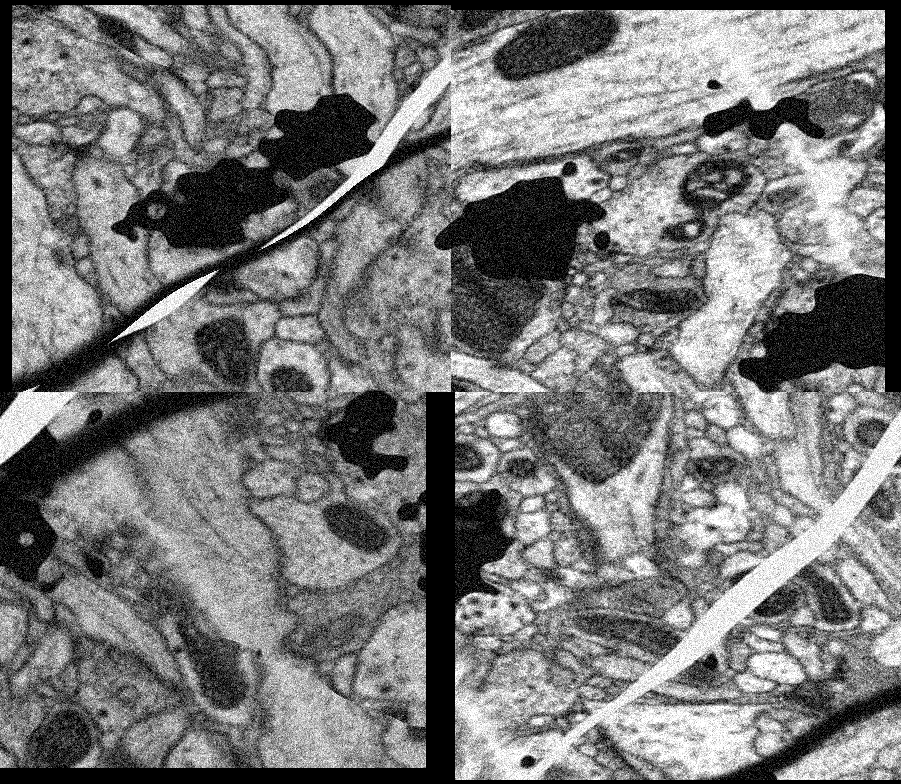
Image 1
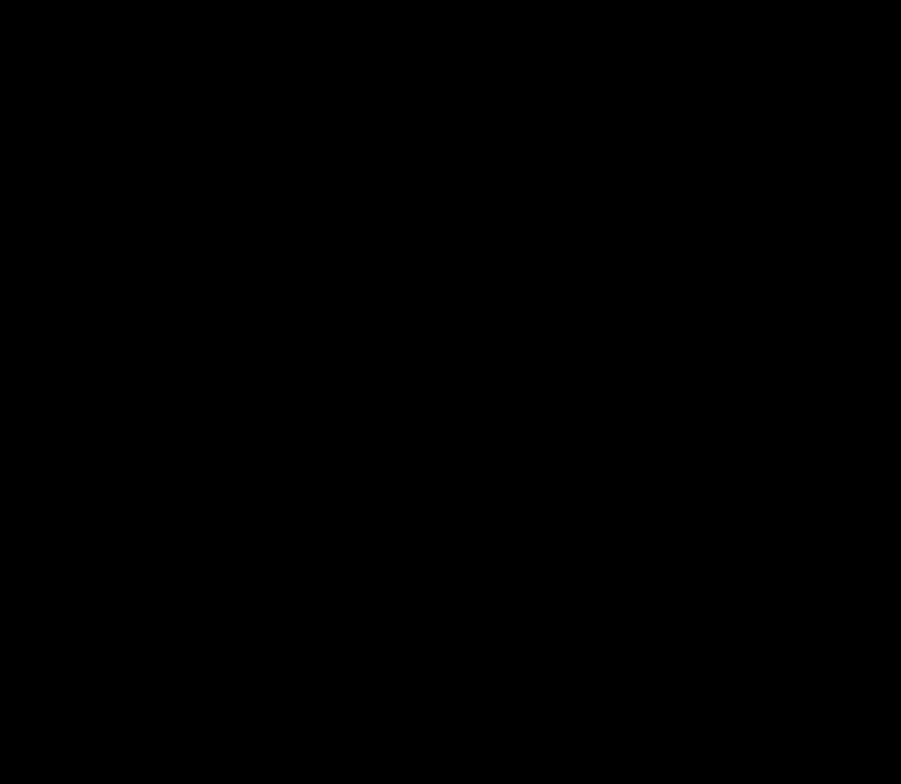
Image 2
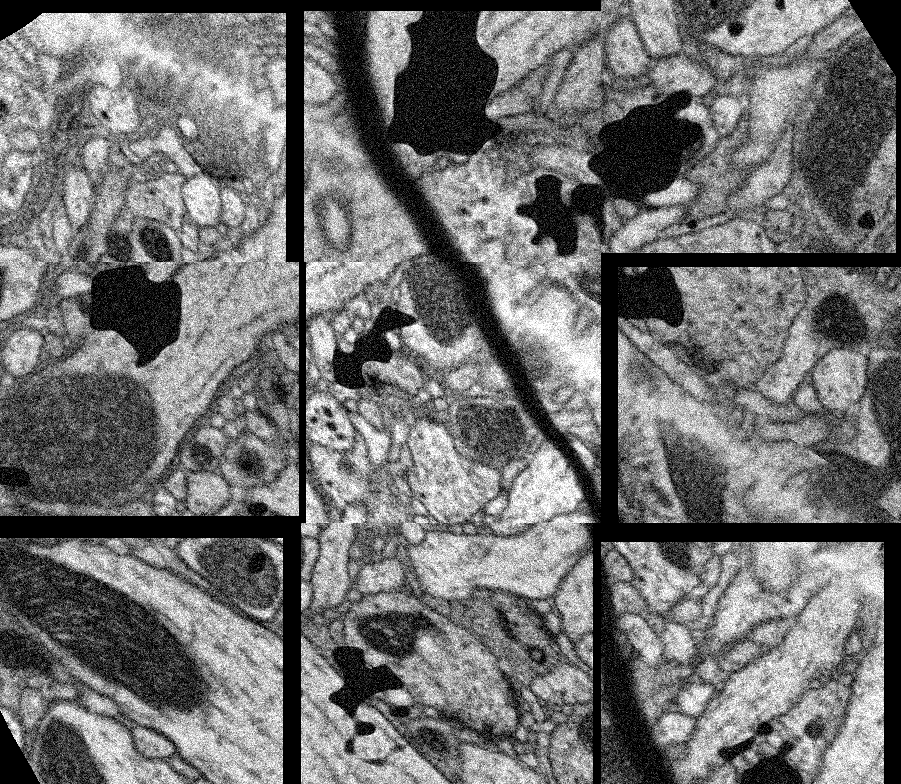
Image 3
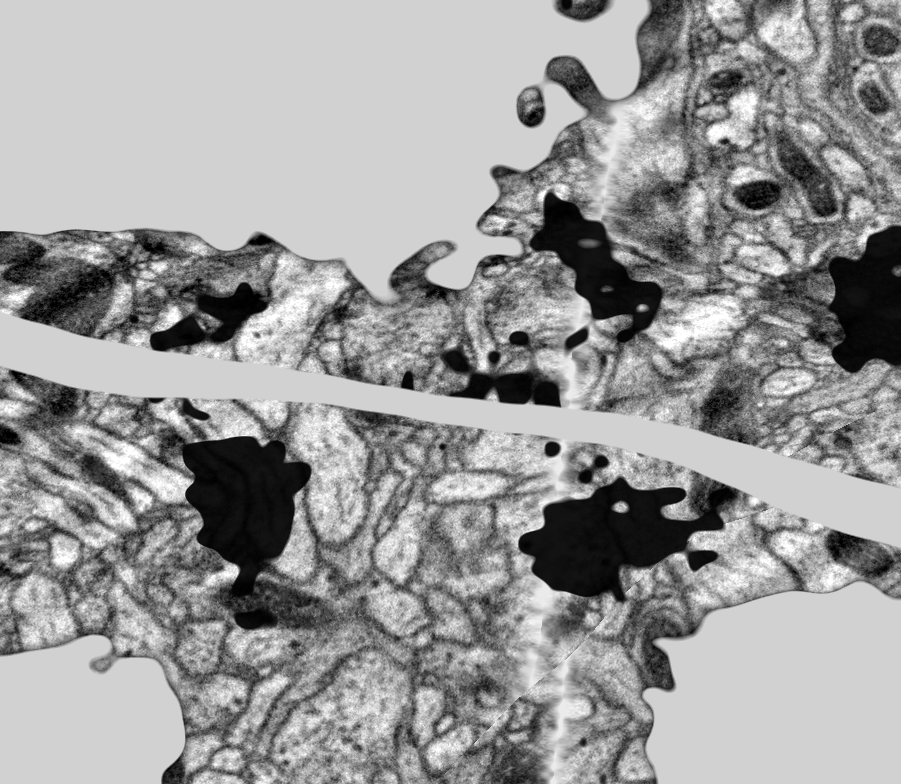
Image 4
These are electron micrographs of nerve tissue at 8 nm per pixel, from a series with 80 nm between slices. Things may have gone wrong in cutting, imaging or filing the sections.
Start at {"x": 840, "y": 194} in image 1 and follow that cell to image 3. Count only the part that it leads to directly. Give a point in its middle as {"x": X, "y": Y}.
{"x": 289, "y": 495}

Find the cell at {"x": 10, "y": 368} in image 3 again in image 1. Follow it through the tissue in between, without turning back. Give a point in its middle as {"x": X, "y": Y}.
{"x": 715, "y": 401}

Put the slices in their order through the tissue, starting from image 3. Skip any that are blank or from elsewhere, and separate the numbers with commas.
3, 4, 1

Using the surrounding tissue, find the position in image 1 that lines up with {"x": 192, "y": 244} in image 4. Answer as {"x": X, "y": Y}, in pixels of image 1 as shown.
{"x": 625, "y": 246}

